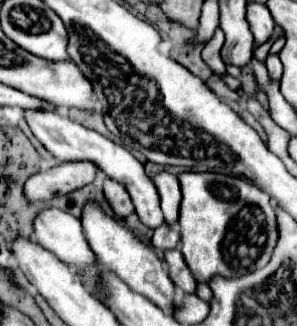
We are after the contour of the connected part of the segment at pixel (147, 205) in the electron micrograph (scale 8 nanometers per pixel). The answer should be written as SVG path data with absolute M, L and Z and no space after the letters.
M25 110L25 120L33 122L31 124L33 134L59 162L79 162L79 158L91 158L91 162L95 162L109 178L113 178L125 186L125 190L129 192L129 196L135 204L135 212L137 212L139 220L147 228L155 230L163 224L163 212L159 208L159 196L157 196L155 184L145 174L143 164L127 148L123 148L123 146L115 144L113 140L101 136L99 132L89 130L89 128L69 120L67 116L61 116L61 114L51 112L51 110Z

